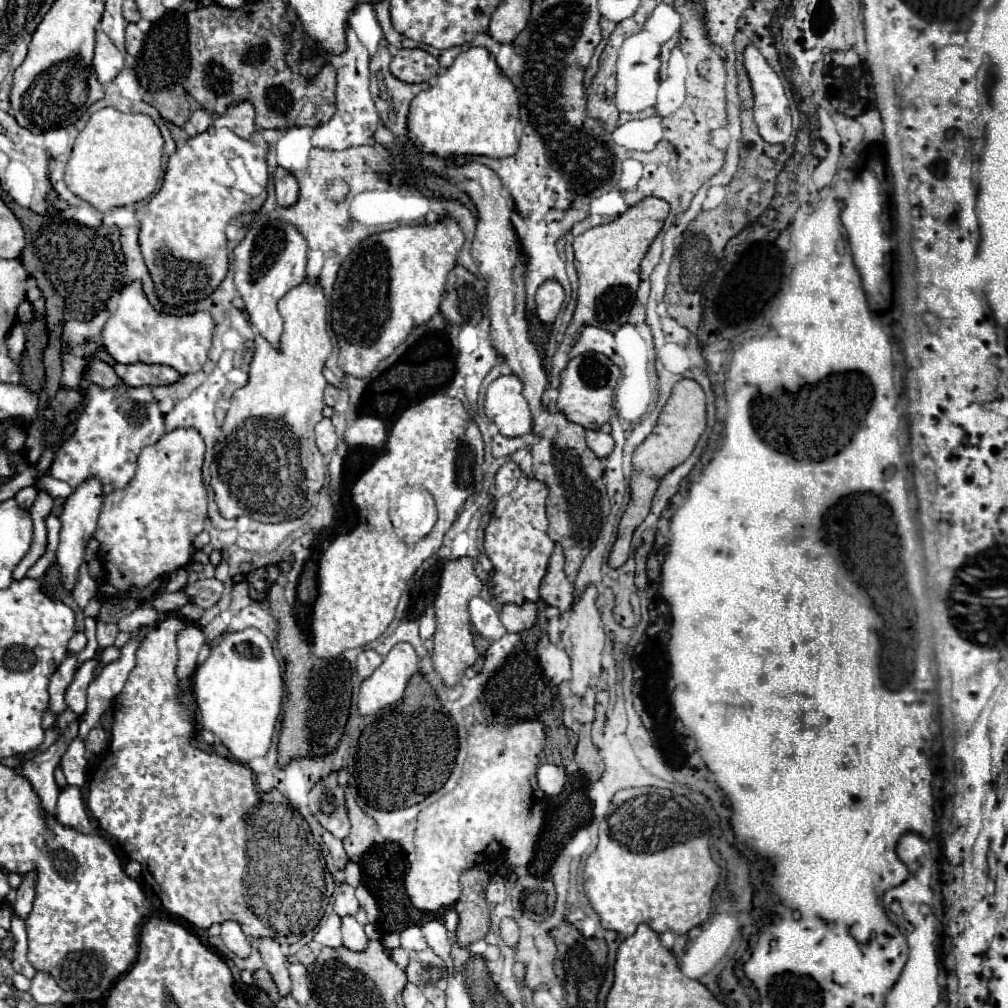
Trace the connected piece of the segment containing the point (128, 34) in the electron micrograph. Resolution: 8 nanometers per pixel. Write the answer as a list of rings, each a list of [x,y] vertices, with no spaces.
[[[129,23],[125,29],[125,47],[127,53],[138,57],[145,40],[145,35],[139,31],[139,27],[135,23]]]

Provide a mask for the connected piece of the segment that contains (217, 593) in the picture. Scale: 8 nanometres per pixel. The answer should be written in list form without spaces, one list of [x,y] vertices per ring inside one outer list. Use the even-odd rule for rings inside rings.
[[[199,579],[193,585],[181,587],[181,593],[185,593],[195,605],[207,609],[213,607],[223,593],[223,583],[217,579]]]

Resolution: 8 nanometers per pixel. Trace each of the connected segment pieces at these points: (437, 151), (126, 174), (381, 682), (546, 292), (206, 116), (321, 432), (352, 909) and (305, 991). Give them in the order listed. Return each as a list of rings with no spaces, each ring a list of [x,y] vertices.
[[[471,47],[469,51],[463,51],[449,69],[439,73],[435,87],[421,91],[411,101],[407,137],[417,151],[427,155],[433,153],[441,159],[463,155],[501,159],[517,153],[517,123],[519,99],[513,83],[499,71],[489,51]]]
[[[115,107],[99,109],[91,115],[85,129],[77,135],[71,159],[65,165],[65,185],[83,201],[99,211],[133,205],[147,199],[161,175],[163,137],[149,115],[123,113]]]
[[[409,643],[393,645],[383,663],[375,669],[375,673],[361,683],[361,715],[369,715],[379,711],[381,707],[387,707],[389,703],[397,703],[403,697],[405,685],[415,673],[419,661],[419,655]]]
[[[545,281],[539,287],[535,301],[537,301],[537,317],[541,319],[541,323],[553,323],[555,321],[557,313],[561,311],[563,299],[565,299],[565,291],[557,281]]]
[[[197,109],[197,111],[191,113],[189,121],[197,129],[197,133],[203,133],[213,123],[213,115],[209,111],[205,111],[205,109]]]
[[[321,419],[315,425],[315,437],[317,437],[317,447],[321,453],[329,453],[335,449],[337,445],[337,435],[333,431],[333,423],[331,419]]]
[[[341,883],[333,911],[335,911],[339,917],[347,917],[347,915],[357,915],[359,909],[361,909],[361,907],[359,907],[359,901],[357,901],[357,897],[355,897],[355,889],[353,889],[351,885],[347,885],[347,883]]]
[[[291,963],[289,965],[289,975],[291,975],[291,995],[299,1005],[305,1005],[311,997],[309,987],[307,987],[307,969],[301,963]]]

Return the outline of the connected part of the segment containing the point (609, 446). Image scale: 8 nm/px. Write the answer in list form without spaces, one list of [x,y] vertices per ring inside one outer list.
[[[589,429],[587,431],[587,445],[599,459],[603,459],[613,451],[613,437],[603,429],[595,429],[595,431]]]

